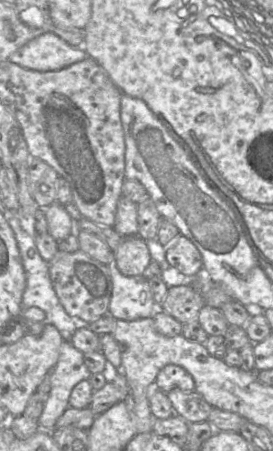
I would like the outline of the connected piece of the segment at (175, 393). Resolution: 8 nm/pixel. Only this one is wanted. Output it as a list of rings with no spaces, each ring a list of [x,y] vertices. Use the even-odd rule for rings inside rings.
[[[173,389],[167,393],[177,415],[180,415],[188,422],[208,421],[213,409],[197,391],[183,391]]]

